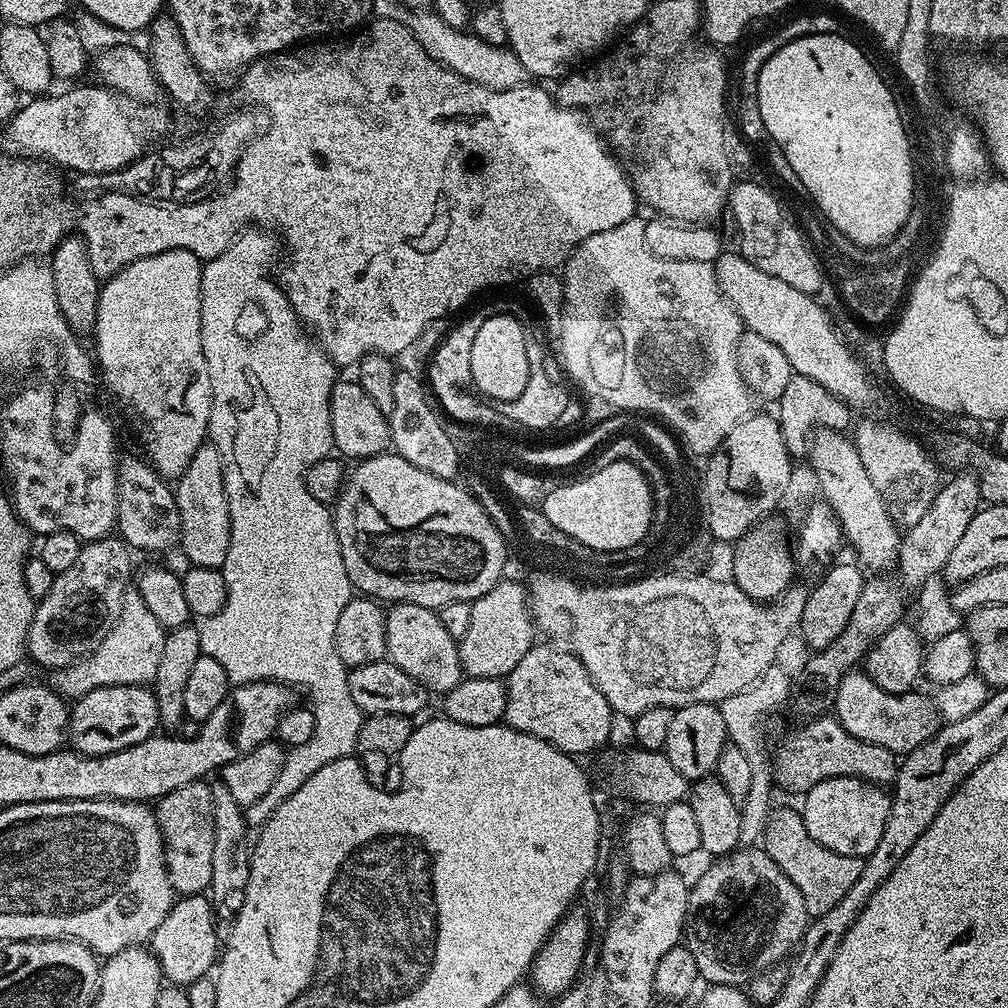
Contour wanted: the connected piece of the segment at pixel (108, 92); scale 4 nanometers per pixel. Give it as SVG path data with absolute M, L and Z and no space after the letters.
M95 87L72 88L57 96L44 94L29 99L29 104L7 121L3 151L17 158L39 158L56 166L61 164L73 168L76 174L117 172L140 159L159 136L167 134L166 109L155 108L157 105L152 102L133 100L110 88Z

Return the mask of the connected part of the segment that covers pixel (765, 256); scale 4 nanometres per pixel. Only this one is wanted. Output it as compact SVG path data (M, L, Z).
M744 178L733 183L728 193L730 216L736 219L736 228L740 231L738 251L741 256L758 270L766 270L766 274L782 278L782 282L794 286L794 290L802 290L809 294L819 293L820 264L814 253L808 249L804 241L804 232L796 225L796 220L780 205L780 200L768 188Z

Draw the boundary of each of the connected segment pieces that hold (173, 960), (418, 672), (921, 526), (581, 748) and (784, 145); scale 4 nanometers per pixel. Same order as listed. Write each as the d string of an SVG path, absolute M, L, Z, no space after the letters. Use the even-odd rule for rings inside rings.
M207 895L180 896L172 909L162 918L158 930L154 930L150 951L160 963L163 979L170 984L187 986L198 978L208 976L218 960L218 925L212 913L212 902Z
M393 603L386 612L386 646L387 659L397 664L410 678L417 680L423 688L432 694L443 694L458 687L462 679L460 670L460 650L458 641L446 634L446 626L442 626L439 615L433 609L417 604Z
M957 473L950 478L941 485L922 518L909 525L901 537L897 563L901 569L904 567L906 584L912 590L918 590L930 576L943 571L946 559L950 558L963 531L970 526L971 519L982 506L980 484L975 473Z
M537 643L528 651L526 658L522 658L522 662L518 662L515 670L506 677L508 697L503 723L509 728L534 734L534 738L550 742L558 750L567 752L573 758L584 758L587 752L598 751L611 738L614 713L610 702L606 702L602 690L598 690L598 686L590 678L584 663L573 652L548 644Z
M814 33L811 36L799 37L782 46L764 66L757 80L758 110L761 111L768 131L768 140L776 143L784 151L783 162L789 163L794 174L797 175L799 187L808 191L808 196L824 211L824 216L829 220L831 227L846 239L852 240L859 248L867 249L869 246L883 246L893 236L898 235L900 228L907 221L916 200L915 170L913 156L908 140L906 120L900 117L900 108L892 97L886 81L880 77L880 72L868 61L868 56L852 40L847 40L844 34Z

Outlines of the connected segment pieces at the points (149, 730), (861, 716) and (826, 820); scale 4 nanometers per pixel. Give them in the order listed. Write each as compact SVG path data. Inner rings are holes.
M147 685L99 687L79 697L69 711L69 739L83 756L100 757L147 740L159 727L157 702Z
M863 670L849 671L841 678L836 688L834 716L854 738L897 754L918 750L918 746L927 742L942 726L940 710L931 695L923 696L920 690L887 692Z
M835 776L818 782L818 786L803 793L802 800L804 825L806 830L810 830L810 838L814 838L814 842L822 842L822 846L826 846L826 850L834 850L834 854L861 858L867 858L874 850L874 846L878 846L878 838L882 838L882 830L886 830L886 818L892 805L891 795L881 785L869 784L868 781L853 776Z

